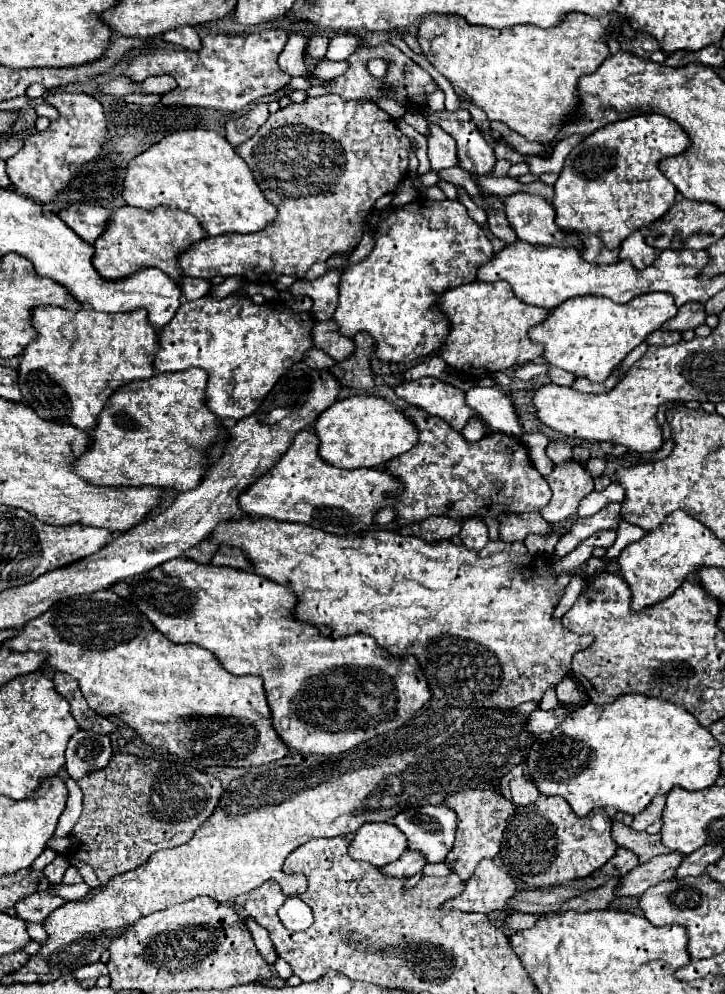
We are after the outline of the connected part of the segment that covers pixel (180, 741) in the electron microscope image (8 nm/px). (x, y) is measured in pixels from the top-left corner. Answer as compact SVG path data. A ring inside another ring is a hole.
M111 590L55 604L43 616L27 622L19 636L3 646L15 652L49 652L47 666L71 674L79 682L89 708L101 716L119 718L147 744L163 746L179 758L191 756L203 766L261 766L291 754L271 724L271 710L261 678L233 676L209 650L193 644L173 644L131 602Z

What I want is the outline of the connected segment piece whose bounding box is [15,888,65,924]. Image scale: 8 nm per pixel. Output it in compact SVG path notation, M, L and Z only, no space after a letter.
M49 888L47 890L39 890L23 900L19 900L19 904L15 904L19 918L27 920L27 922L37 922L43 924L43 920L57 910L59 906L63 906L65 900L59 898L57 894L53 894Z

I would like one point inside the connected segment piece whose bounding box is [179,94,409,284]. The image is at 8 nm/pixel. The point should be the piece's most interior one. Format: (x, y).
(324, 163)

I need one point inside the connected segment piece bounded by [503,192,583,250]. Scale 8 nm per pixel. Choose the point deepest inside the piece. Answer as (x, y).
(533, 218)

